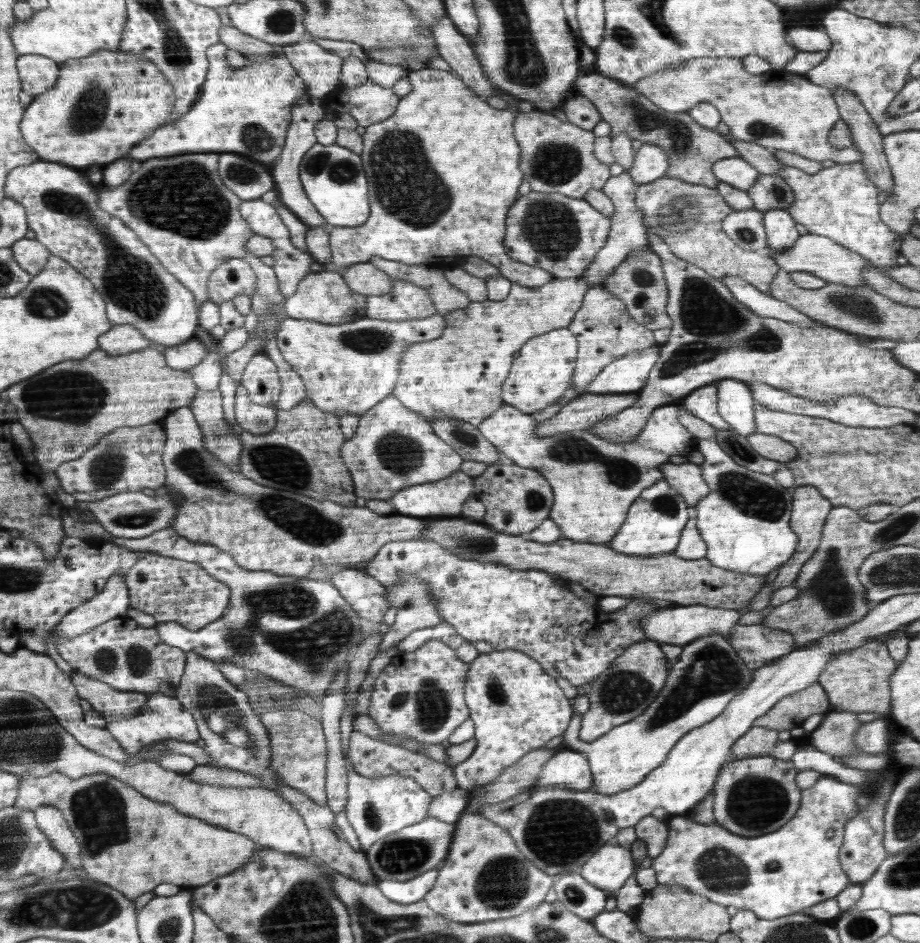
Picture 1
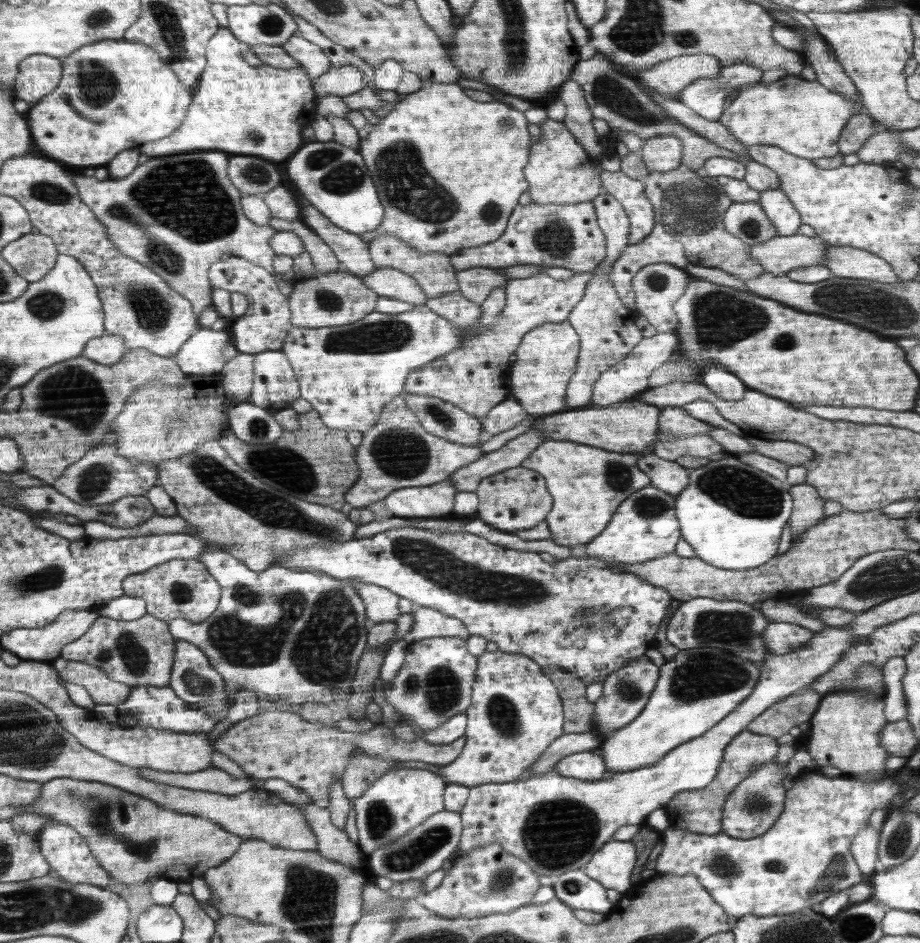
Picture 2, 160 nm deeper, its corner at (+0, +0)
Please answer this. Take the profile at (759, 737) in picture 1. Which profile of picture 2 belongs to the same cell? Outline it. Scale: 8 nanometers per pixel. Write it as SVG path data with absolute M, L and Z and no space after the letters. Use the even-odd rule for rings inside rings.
M744 729L734 736L732 742L726 746L726 752L722 754L722 762L718 765L718 772L714 775L713 781L700 790L685 790L678 793L664 807L668 813L670 827L700 834L721 832L722 809L729 794L742 782L742 779L748 778L766 762L776 760L778 749L778 740L765 734L756 734Z

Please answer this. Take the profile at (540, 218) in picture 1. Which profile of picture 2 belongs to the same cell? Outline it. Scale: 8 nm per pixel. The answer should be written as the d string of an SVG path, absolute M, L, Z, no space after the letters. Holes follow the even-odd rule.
M591 201L574 204L518 204L500 238L486 246L459 250L451 254L454 270L484 267L502 269L510 266L532 265L556 267L576 273L593 272L606 256L606 237L598 227L597 215Z

